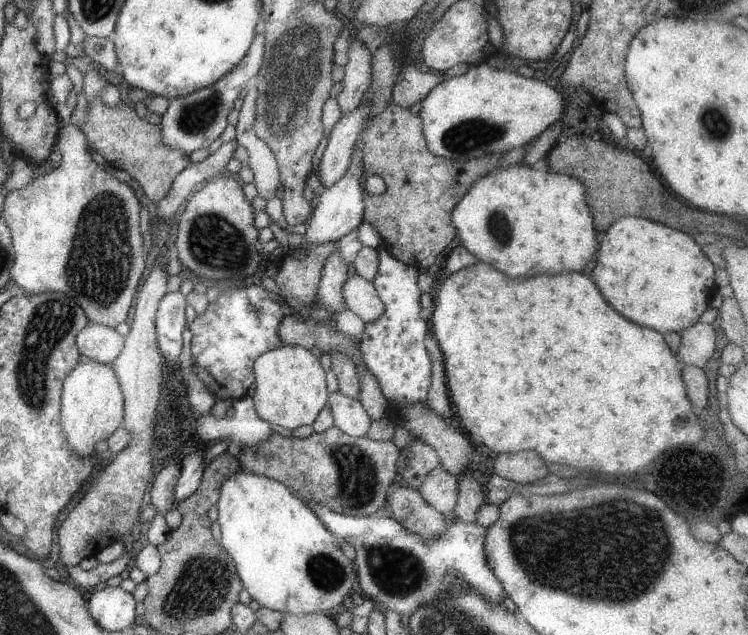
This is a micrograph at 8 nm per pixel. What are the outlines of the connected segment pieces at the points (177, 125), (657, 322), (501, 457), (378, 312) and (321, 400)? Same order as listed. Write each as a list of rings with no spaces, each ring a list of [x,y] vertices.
[[[255,34],[249,49],[235,67],[210,86],[195,90],[189,95],[171,99],[161,115],[160,136],[162,142],[173,149],[190,154],[197,149],[209,147],[227,126],[226,117],[233,108],[235,99],[244,92],[245,84],[256,77],[264,54],[264,36]]]
[[[629,215],[618,217],[604,232],[596,249],[597,260],[590,278],[603,298],[623,318],[661,334],[678,333],[698,323],[699,316],[706,310],[715,292],[714,267],[687,232]]]
[[[535,452],[499,453],[493,462],[493,473],[515,483],[533,483],[547,474],[546,466]]]
[[[354,274],[343,284],[342,296],[347,310],[364,324],[377,321],[384,314],[383,302],[378,298],[372,282],[358,275]]]
[[[284,345],[255,358],[253,367],[255,392],[252,402],[260,420],[292,431],[311,425],[326,406],[328,393],[325,371],[311,352],[298,345]]]

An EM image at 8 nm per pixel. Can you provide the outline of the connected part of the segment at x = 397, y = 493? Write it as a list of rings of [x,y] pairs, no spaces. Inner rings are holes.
[[[399,480],[391,482],[385,503],[391,507],[391,517],[400,527],[426,539],[442,533],[444,520],[449,517],[428,506],[417,489],[405,486]]]

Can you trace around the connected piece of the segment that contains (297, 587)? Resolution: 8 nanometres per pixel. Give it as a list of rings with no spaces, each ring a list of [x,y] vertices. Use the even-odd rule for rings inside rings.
[[[237,468],[221,484],[215,508],[217,508],[216,523],[219,525],[221,531],[219,546],[223,548],[223,551],[228,555],[228,558],[234,563],[235,571],[242,588],[249,593],[251,599],[255,601],[259,607],[266,607],[273,611],[279,611],[282,614],[290,613],[297,615],[299,613],[322,613],[323,611],[329,611],[330,609],[335,608],[335,606],[342,604],[343,598],[350,596],[353,593],[351,584],[353,584],[353,580],[356,578],[356,573],[353,569],[352,562],[343,556],[338,547],[338,538],[333,537],[321,525],[321,522],[315,517],[315,514],[306,506],[306,504],[300,499],[297,499],[291,491],[289,491],[284,485],[281,485],[278,481]]]

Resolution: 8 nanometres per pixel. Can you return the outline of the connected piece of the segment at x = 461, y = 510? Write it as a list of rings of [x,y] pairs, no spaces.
[[[465,470],[456,478],[457,499],[451,517],[465,523],[475,524],[475,512],[484,504],[479,482],[472,478],[472,472]]]

